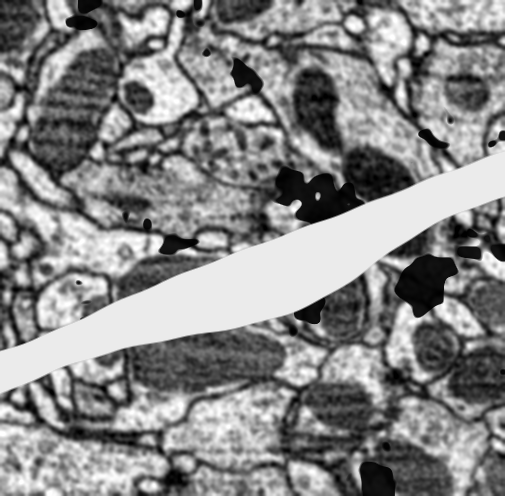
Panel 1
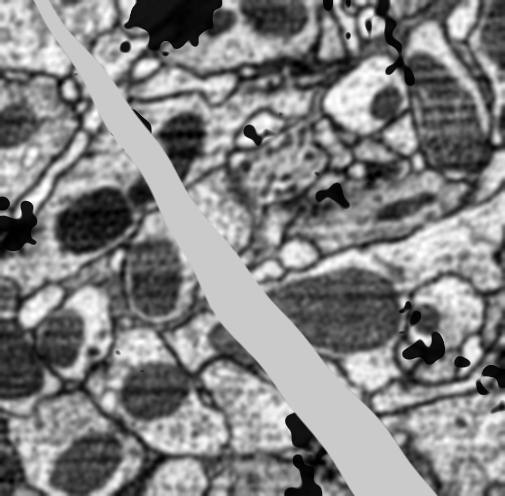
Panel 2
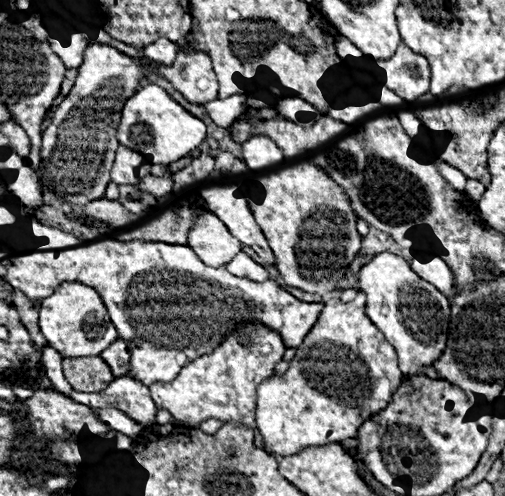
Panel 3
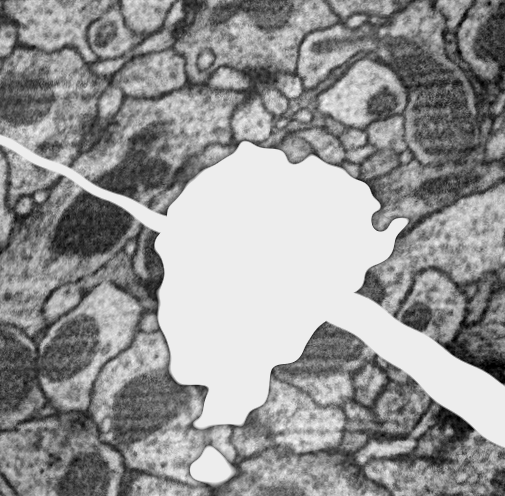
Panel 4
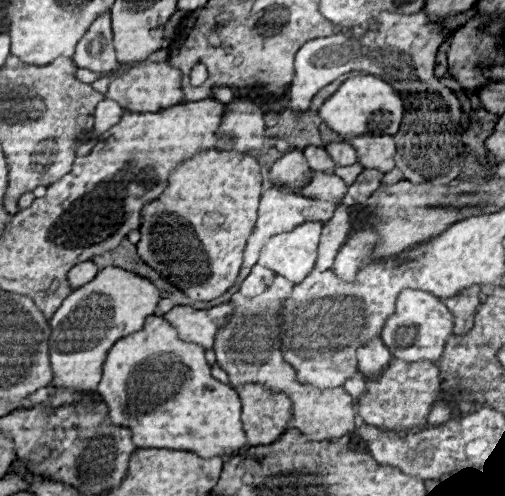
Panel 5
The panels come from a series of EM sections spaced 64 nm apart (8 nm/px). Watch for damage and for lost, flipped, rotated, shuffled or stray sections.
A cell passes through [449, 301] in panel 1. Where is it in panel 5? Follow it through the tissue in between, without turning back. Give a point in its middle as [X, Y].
[83, 274]

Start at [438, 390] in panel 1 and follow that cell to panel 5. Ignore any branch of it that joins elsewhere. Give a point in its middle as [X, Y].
[5, 353]

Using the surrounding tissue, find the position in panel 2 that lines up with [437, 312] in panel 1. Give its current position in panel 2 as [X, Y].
[53, 306]

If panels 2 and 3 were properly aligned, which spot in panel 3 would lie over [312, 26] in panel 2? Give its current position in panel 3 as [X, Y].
[221, 56]

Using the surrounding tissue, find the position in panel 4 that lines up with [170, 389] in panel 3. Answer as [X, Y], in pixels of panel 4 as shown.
[322, 417]

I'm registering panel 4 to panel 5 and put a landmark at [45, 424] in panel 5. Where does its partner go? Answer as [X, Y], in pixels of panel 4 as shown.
[33, 447]

